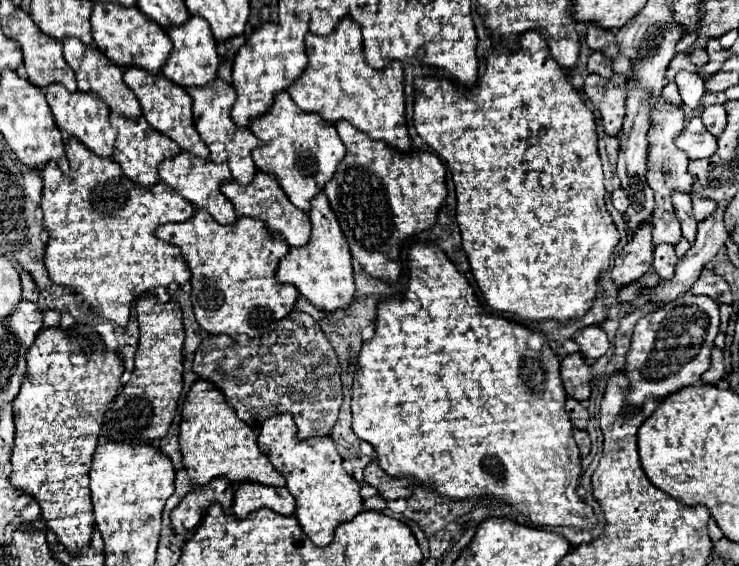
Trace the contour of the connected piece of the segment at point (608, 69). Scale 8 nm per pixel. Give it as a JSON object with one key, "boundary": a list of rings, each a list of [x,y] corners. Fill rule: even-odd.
{"boundary":[[[592,52],[592,56],[588,58],[588,72],[600,74],[602,78],[610,78],[612,72],[612,60],[608,60],[608,56],[600,56],[600,52]]]}

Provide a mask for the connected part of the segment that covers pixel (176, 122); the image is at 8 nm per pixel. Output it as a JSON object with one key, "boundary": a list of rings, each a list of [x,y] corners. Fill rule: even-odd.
{"boundary":[[[128,68],[124,72],[126,86],[136,94],[142,114],[148,120],[148,124],[158,130],[160,134],[172,138],[184,152],[190,152],[202,160],[208,160],[208,146],[198,136],[194,122],[192,122],[192,98],[184,88],[176,88],[176,84],[164,80],[162,74],[148,74],[140,72],[140,68]]]}

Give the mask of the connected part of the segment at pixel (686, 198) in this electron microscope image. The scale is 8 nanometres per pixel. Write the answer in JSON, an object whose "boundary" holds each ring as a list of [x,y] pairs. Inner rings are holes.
{"boundary":[[[672,192],[670,198],[672,198],[672,204],[674,204],[676,218],[678,218],[680,226],[682,226],[682,236],[684,236],[688,242],[694,242],[698,222],[696,222],[694,216],[692,216],[692,200],[690,200],[690,194]]]}

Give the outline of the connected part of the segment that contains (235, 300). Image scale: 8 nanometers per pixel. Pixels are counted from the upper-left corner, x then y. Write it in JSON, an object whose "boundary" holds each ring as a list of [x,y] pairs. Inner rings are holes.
{"boundary":[[[196,210],[196,214],[186,222],[160,226],[156,236],[180,248],[192,272],[190,298],[194,316],[208,334],[264,336],[292,312],[298,300],[296,288],[276,282],[278,262],[290,248],[284,246],[282,240],[272,238],[262,222],[238,218],[234,224],[222,226],[208,212]]]}

